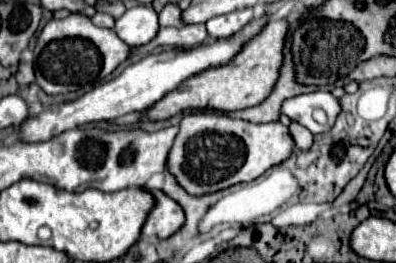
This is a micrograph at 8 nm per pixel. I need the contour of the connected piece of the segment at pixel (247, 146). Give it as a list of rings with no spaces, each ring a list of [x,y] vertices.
[[[198,112],[188,114],[180,122],[180,132],[170,148],[168,166],[178,178],[178,184],[188,194],[208,194],[232,184],[252,182],[268,168],[286,162],[294,152],[294,140],[282,122],[252,124],[234,120],[226,114]]]

